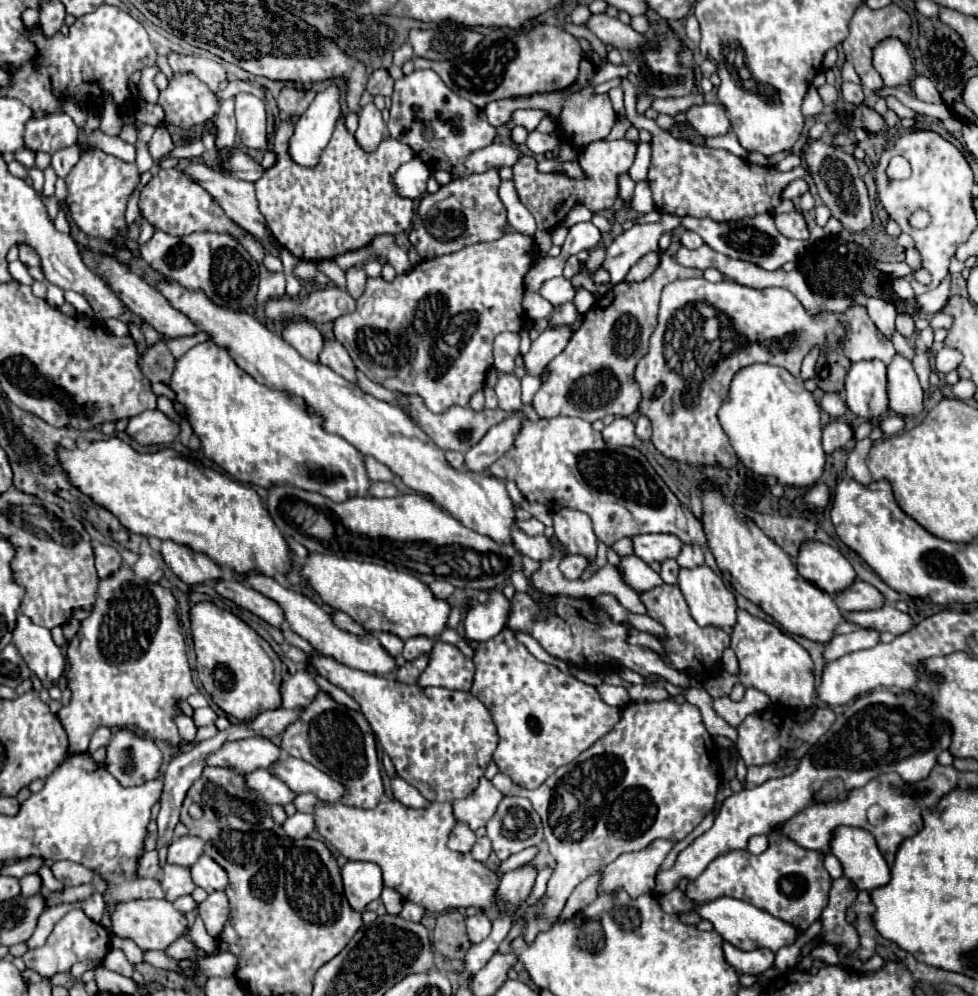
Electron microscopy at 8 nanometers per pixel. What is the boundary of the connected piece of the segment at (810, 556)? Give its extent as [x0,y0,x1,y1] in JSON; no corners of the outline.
[794,540,856,594]

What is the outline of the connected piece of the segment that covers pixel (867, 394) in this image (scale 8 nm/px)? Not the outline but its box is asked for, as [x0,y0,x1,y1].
[844,360,888,420]

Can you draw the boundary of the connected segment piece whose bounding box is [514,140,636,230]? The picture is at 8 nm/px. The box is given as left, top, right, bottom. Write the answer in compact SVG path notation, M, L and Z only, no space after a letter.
M614 140L614 142L592 142L588 144L580 156L578 156L578 166L584 172L584 178L572 178L564 172L552 172L550 174L550 186L548 186L548 174L540 172L536 168L536 160L532 156L522 156L518 164L514 166L514 184L520 202L534 214L536 224L540 230L552 230L556 228L566 214L570 212L572 206L582 204L590 212L600 212L612 208L612 204L618 198L618 176L628 172L636 156L636 144L626 142L626 140Z

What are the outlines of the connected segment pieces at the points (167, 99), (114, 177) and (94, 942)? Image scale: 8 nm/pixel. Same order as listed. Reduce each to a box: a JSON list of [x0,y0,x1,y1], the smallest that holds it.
[[158,72,220,132],[66,148,140,242],[24,910,110,976]]

